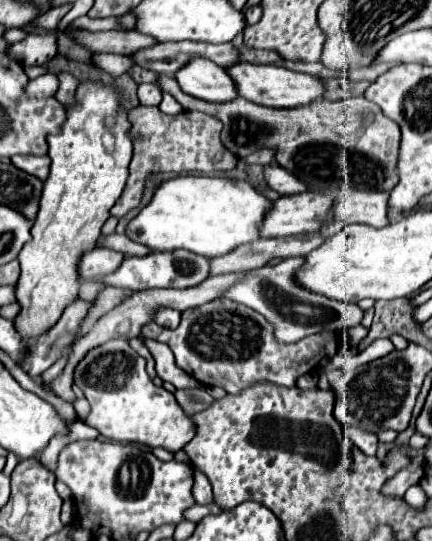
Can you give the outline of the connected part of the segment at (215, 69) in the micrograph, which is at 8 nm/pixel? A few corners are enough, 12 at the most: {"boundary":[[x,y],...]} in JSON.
{"boundary":[[191,59],[175,73],[181,91],[203,101],[237,97],[211,59]]}

